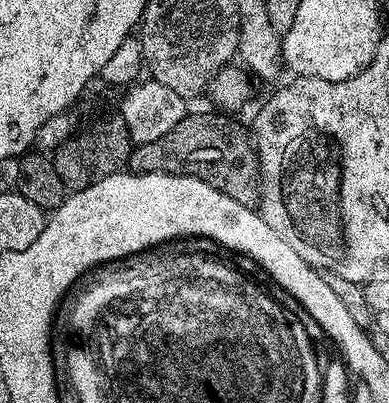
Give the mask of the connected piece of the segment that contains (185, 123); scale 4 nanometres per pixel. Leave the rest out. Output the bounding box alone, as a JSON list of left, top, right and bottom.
[130,111,259,208]

